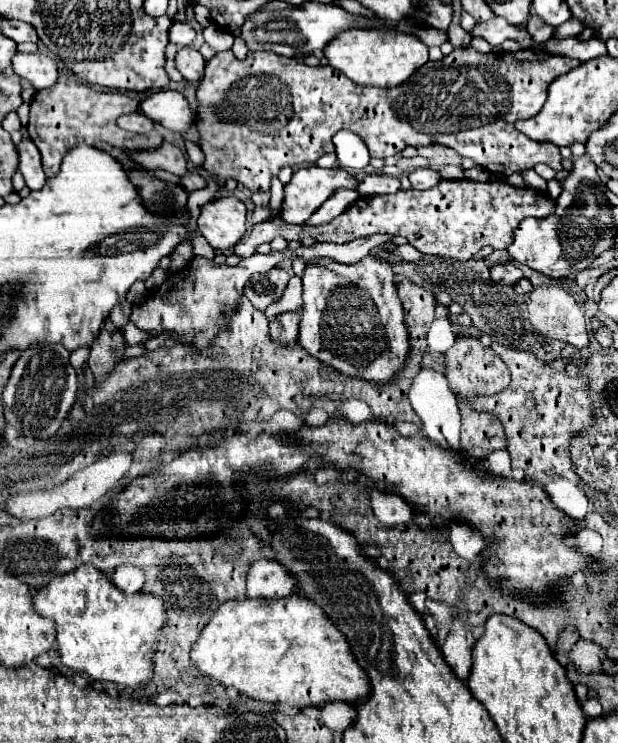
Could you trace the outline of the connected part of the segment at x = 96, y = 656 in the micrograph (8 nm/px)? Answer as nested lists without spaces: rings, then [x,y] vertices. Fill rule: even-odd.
[[[84,564],[68,574],[54,576],[48,586],[40,588],[34,594],[32,602],[34,610],[40,616],[54,620],[58,652],[64,666],[76,672],[84,672],[96,680],[114,682],[122,688],[138,688],[152,676],[152,658],[148,656],[148,652],[154,652],[154,642],[158,642],[158,630],[166,622],[162,600],[142,592],[126,596],[106,578],[106,574],[102,574],[90,564]]]

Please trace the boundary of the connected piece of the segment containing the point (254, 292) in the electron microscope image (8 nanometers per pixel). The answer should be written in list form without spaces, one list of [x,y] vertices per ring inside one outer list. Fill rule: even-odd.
[[[272,268],[266,274],[254,274],[244,286],[244,296],[260,310],[278,300],[288,284],[290,274],[282,268]]]

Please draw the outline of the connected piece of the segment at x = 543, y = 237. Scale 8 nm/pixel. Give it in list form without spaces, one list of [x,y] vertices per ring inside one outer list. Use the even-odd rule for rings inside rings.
[[[562,204],[562,208],[558,206],[556,212],[546,218],[528,217],[524,219],[514,234],[512,246],[508,248],[510,258],[546,274],[546,276],[552,276],[552,278],[566,278],[570,274],[586,270],[592,264],[590,258],[586,258],[586,262],[578,262],[578,266],[566,266],[566,262],[562,262],[562,246],[558,246],[558,234],[562,228],[561,218],[566,214],[566,208],[570,208],[570,206]],[[558,262],[560,262],[560,266],[556,266]]]

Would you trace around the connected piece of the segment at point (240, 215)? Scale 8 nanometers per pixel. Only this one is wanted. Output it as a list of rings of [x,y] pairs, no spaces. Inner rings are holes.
[[[228,196],[216,198],[202,208],[198,218],[198,230],[212,248],[228,250],[246,232],[246,206],[242,200]]]

